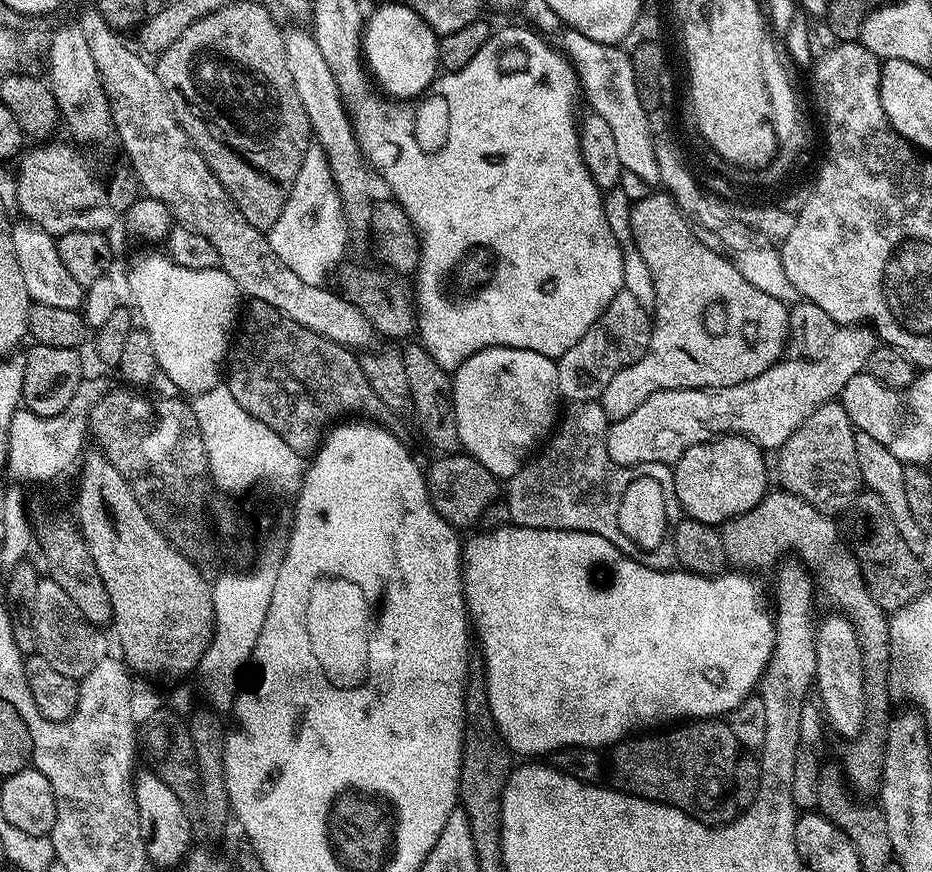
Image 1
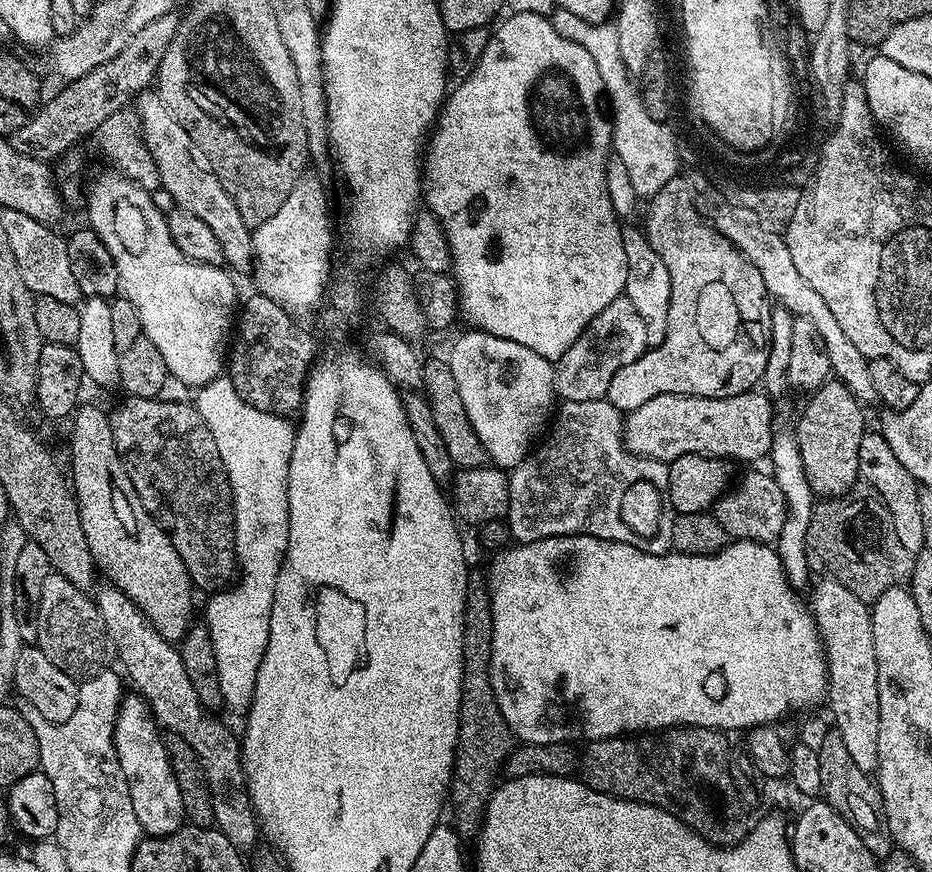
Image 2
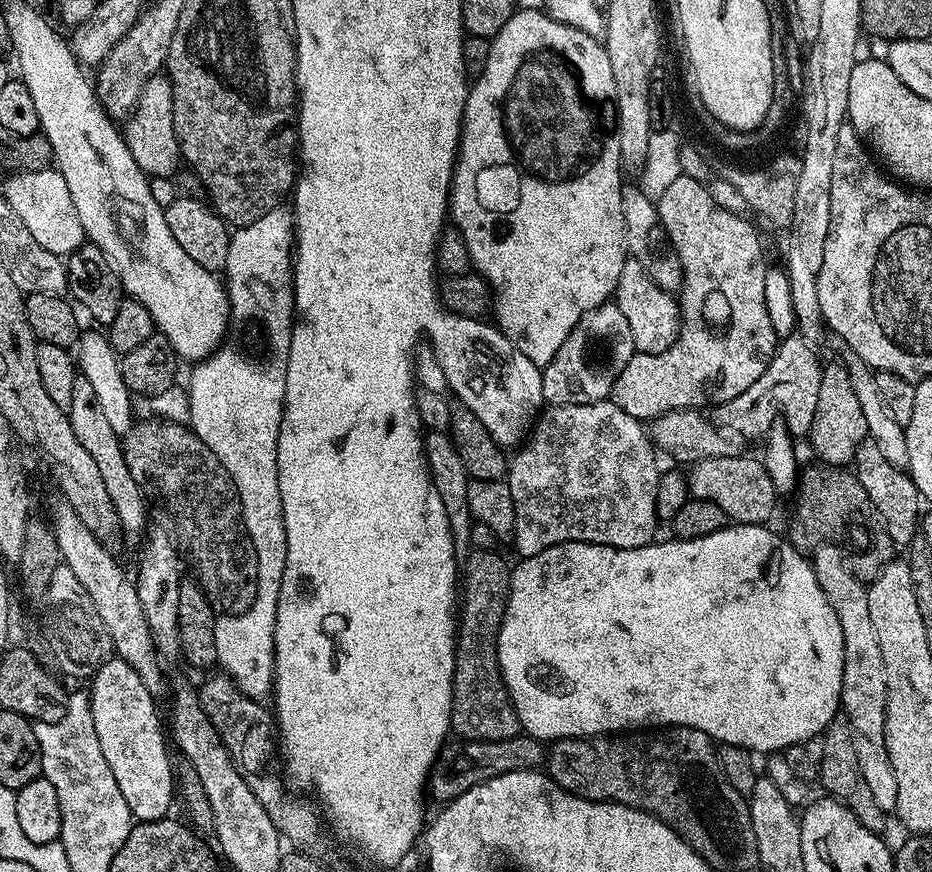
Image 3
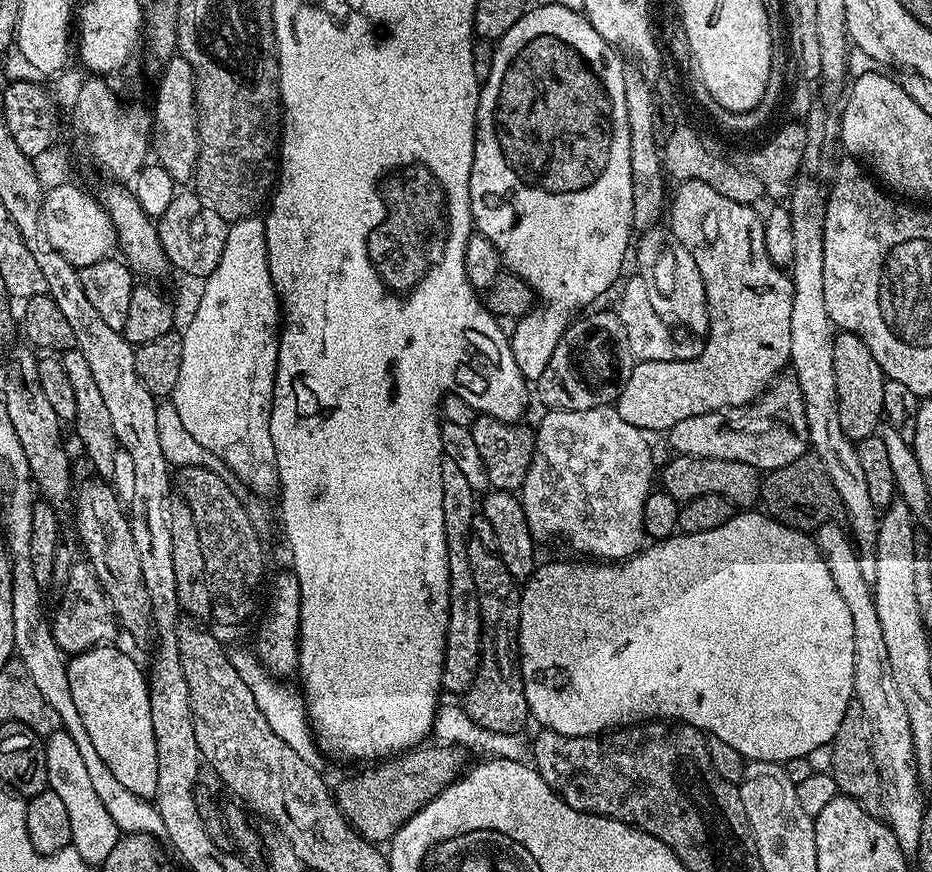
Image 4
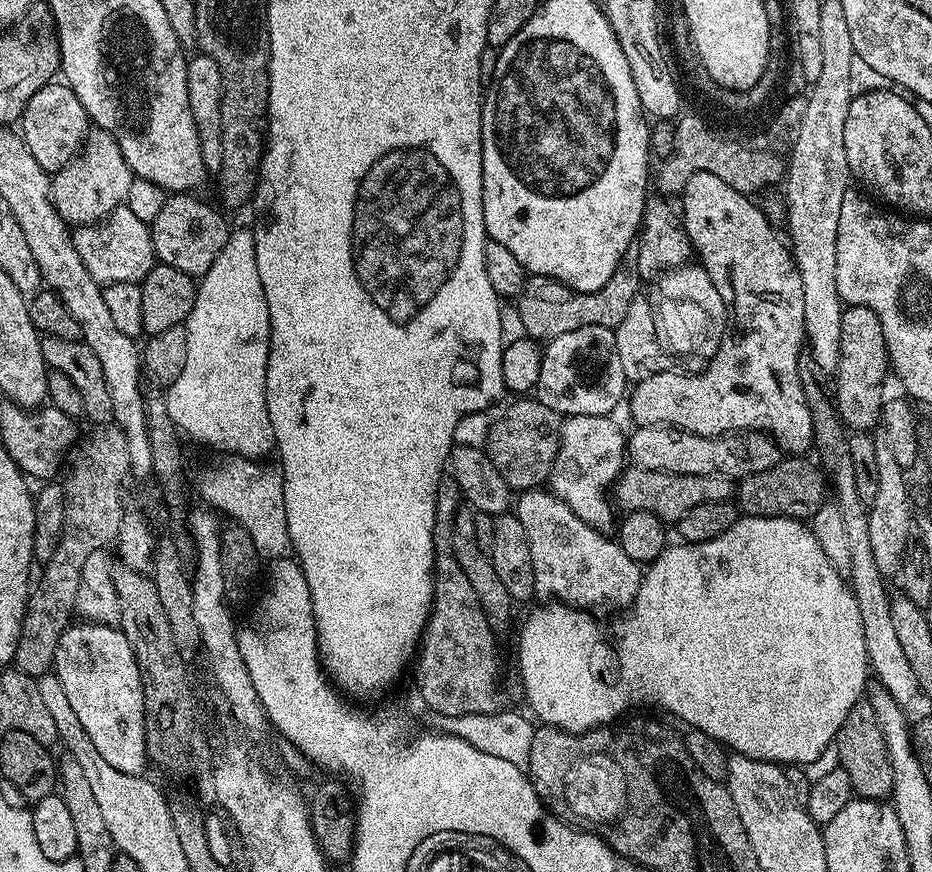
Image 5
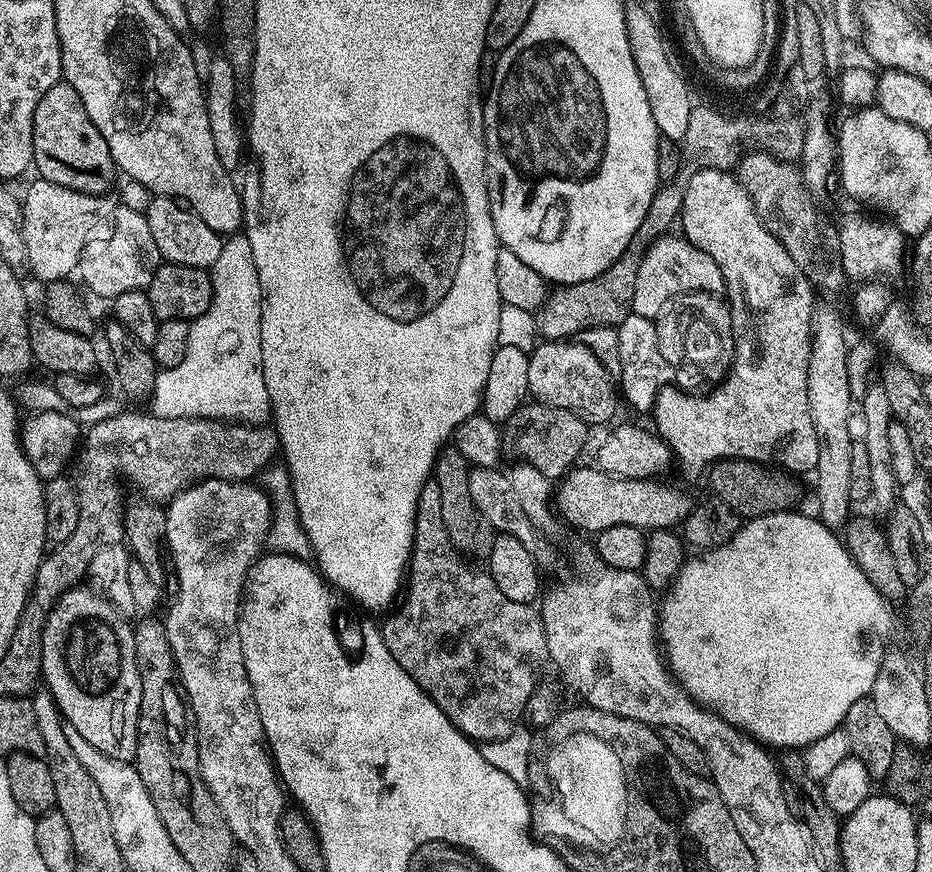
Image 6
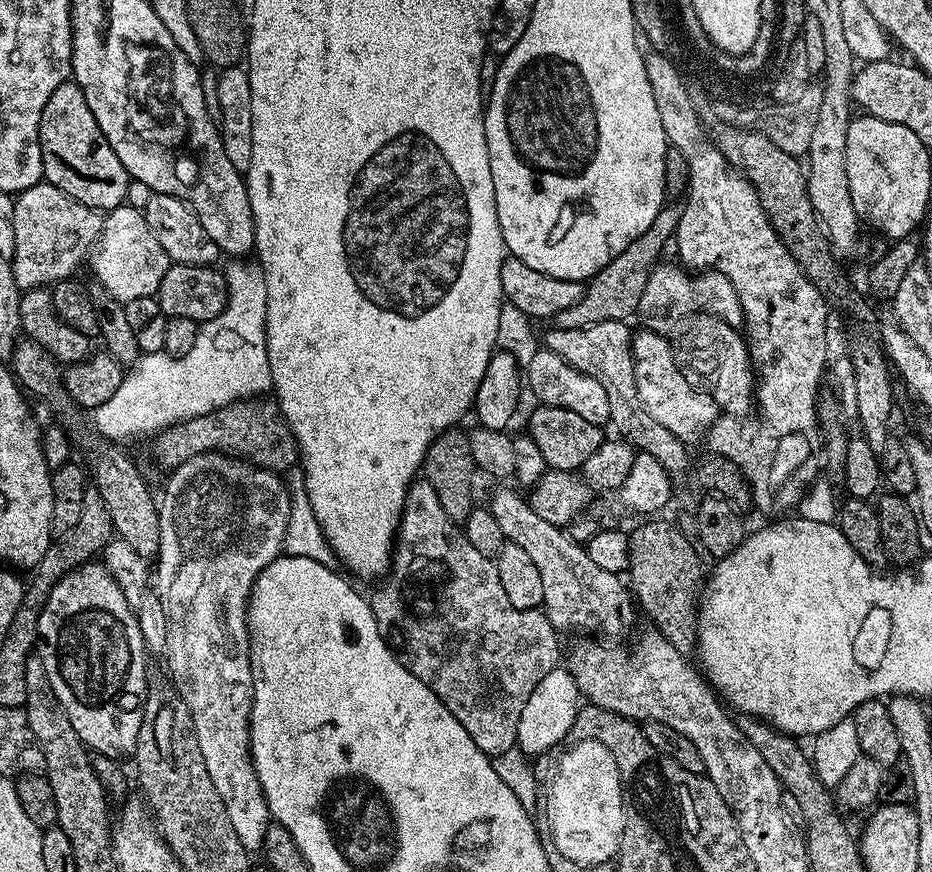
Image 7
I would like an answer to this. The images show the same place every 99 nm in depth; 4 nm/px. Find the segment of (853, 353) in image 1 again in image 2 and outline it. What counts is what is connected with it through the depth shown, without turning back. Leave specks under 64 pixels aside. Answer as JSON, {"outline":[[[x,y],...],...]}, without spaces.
{"outline":[[[760,390],[726,398],[658,394],[624,416],[624,446],[635,456],[665,462],[682,454],[719,456],[729,462],[763,461],[772,448],[772,407],[773,401]]]}

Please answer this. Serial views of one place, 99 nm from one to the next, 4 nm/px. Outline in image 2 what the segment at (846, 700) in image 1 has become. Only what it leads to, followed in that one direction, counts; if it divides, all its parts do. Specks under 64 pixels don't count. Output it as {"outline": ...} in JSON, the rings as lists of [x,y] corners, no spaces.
{"outline":[[[820,578],[811,585],[810,611],[824,643],[824,657],[828,663],[828,691],[826,704],[832,707],[836,719],[834,730],[852,755],[858,770],[875,773],[878,764],[878,662],[874,654],[872,613],[842,582]]]}

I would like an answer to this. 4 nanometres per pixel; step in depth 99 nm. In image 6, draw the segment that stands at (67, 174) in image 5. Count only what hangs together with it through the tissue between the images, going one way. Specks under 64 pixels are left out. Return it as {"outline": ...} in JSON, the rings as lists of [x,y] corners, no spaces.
{"outline":[[[39,178],[33,180],[28,193],[22,196],[27,267],[40,282],[71,277],[71,272],[73,275],[79,269],[84,247],[93,239],[96,223],[111,210],[112,200],[108,194],[92,195]]]}

